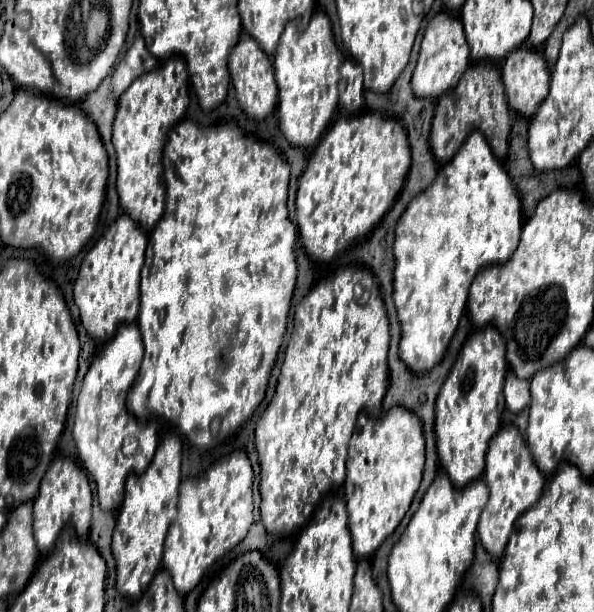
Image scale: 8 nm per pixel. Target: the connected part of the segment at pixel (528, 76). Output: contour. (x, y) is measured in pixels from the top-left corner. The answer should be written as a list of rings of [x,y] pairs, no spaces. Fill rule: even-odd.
[[[530,47],[512,51],[504,61],[502,79],[510,107],[526,119],[534,117],[534,111],[538,111],[542,99],[548,95],[550,81],[550,71],[542,53]]]

